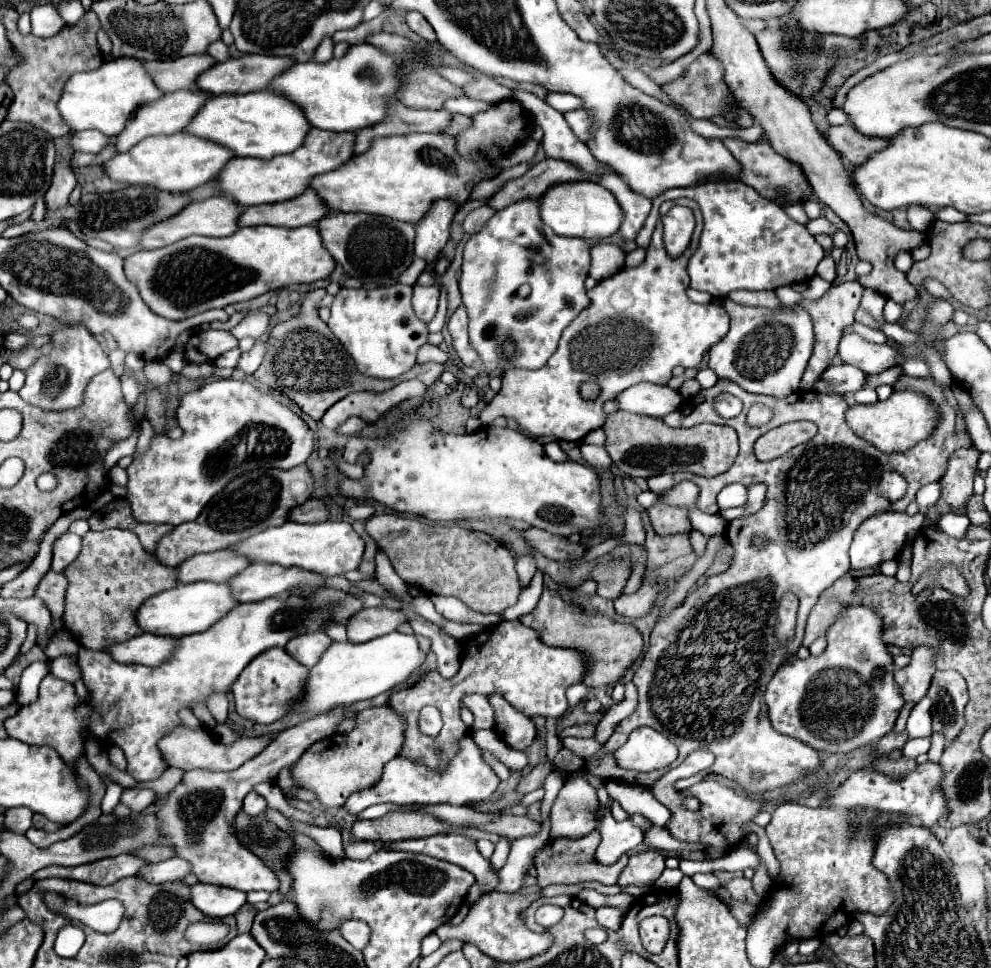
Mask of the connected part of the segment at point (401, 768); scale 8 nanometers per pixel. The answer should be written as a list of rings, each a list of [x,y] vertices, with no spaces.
[[[466,734],[458,742],[458,752],[454,760],[450,760],[450,764],[444,770],[430,770],[422,760],[404,758],[404,756],[396,756],[394,760],[390,760],[384,768],[382,780],[374,788],[362,790],[350,796],[350,814],[358,814],[364,808],[372,804],[382,804],[382,802],[394,802],[394,804],[442,804],[446,802],[454,806],[476,804],[476,802],[488,800],[490,794],[494,794],[494,790],[498,788],[498,784],[500,784],[498,776],[482,760],[480,748],[472,740],[472,736]]]

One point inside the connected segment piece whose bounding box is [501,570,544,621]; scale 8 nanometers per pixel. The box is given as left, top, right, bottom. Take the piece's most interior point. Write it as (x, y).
(528, 598)

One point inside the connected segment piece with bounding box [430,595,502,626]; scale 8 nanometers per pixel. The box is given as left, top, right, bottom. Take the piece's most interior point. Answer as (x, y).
(451, 608)

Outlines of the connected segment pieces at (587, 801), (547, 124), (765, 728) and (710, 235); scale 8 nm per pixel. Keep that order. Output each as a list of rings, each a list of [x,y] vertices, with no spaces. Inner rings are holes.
[[[582,775],[569,778],[559,791],[554,806],[552,806],[552,830],[550,836],[558,838],[582,838],[598,828],[598,810],[600,802],[596,794],[596,789]]]
[[[512,88],[512,98],[520,102],[532,114],[534,124],[542,126],[544,130],[542,146],[548,158],[560,158],[560,160],[574,162],[578,168],[590,174],[600,172],[600,164],[596,164],[598,160],[594,160],[588,146],[574,136],[574,132],[564,120],[564,114],[560,114],[558,110],[548,106],[544,100],[540,100],[538,96],[526,90]]]
[[[900,376],[894,390],[904,388],[926,396],[936,406],[940,420],[926,440],[900,454],[884,454],[868,442],[862,442],[846,426],[846,400],[840,394],[798,394],[794,400],[800,402],[788,402],[792,398],[758,396],[742,390],[730,380],[718,380],[716,386],[688,398],[678,412],[670,412],[670,416],[662,418],[668,426],[682,428],[702,422],[728,424],[738,432],[740,454],[728,472],[714,478],[694,476],[689,472],[652,476],[648,480],[652,492],[664,494],[674,484],[692,480],[700,488],[698,508],[706,514],[716,514],[716,496],[724,486],[732,482],[740,482],[744,486],[764,482],[768,488],[766,504],[756,516],[746,516],[728,524],[728,542],[734,548],[730,568],[722,574],[710,576],[706,584],[690,592],[676,610],[658,620],[650,636],[650,648],[646,650],[644,660],[636,668],[632,680],[638,688],[638,708],[616,726],[614,734],[604,744],[608,754],[604,754],[598,762],[586,762],[588,772],[602,776],[604,780],[620,778],[628,784],[650,788],[666,770],[648,774],[630,772],[620,768],[612,756],[614,750],[626,744],[630,732],[640,726],[650,726],[662,732],[680,750],[678,758],[686,758],[694,750],[710,750],[716,756],[716,762],[708,768],[708,772],[678,780],[676,790],[690,788],[708,774],[720,774],[738,782],[746,794],[754,796],[794,784],[796,780],[818,772],[822,766],[818,750],[798,742],[796,738],[784,736],[770,726],[764,702],[766,684],[772,680],[774,672],[802,646],[806,618],[818,596],[850,570],[848,550],[858,526],[878,512],[904,512],[924,484],[938,482],[946,474],[946,464],[956,450],[972,446],[968,430],[956,430],[956,410],[946,400],[940,386],[928,378]],[[720,392],[730,392],[742,402],[764,402],[774,412],[774,420],[752,428],[746,422],[746,412],[740,412],[730,420],[722,418],[714,410],[714,398]],[[796,420],[814,422],[818,426],[816,438],[792,448],[776,460],[760,462],[754,456],[754,442],[758,436],[780,424]],[[884,470],[896,470],[908,482],[908,494],[898,504],[886,504],[886,500],[882,500],[876,492]],[[754,536],[768,536],[770,544],[756,550],[750,544]],[[786,590],[800,598],[798,626],[794,640],[778,648],[772,628],[776,622],[778,602]],[[752,772],[760,772],[760,778],[752,778]]]
[[[730,180],[730,182],[706,182],[706,184],[696,184],[690,188],[672,188],[662,192],[662,196],[652,200],[652,212],[644,224],[644,228],[640,230],[636,244],[640,248],[648,248],[650,244],[650,236],[652,230],[658,222],[658,208],[664,200],[672,200],[672,198],[692,198],[698,202],[698,206],[702,208],[702,216],[704,216],[704,230],[700,236],[700,246],[694,252],[694,256],[690,256],[690,286],[702,292],[712,294],[714,298],[726,298],[732,290],[776,290],[780,286],[788,286],[788,284],[798,284],[798,282],[810,282],[812,276],[816,274],[816,266],[818,262],[824,258],[824,248],[814,240],[814,236],[798,222],[794,222],[776,202],[762,198],[758,192],[754,192],[754,188]]]

